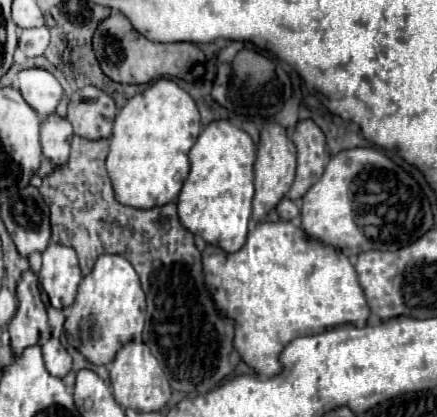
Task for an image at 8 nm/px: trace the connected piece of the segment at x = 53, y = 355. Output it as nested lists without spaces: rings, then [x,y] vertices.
[[[51,338],[41,348],[43,348],[43,358],[45,358],[45,366],[49,374],[63,378],[71,370],[71,356],[67,354],[65,346],[57,338]]]

